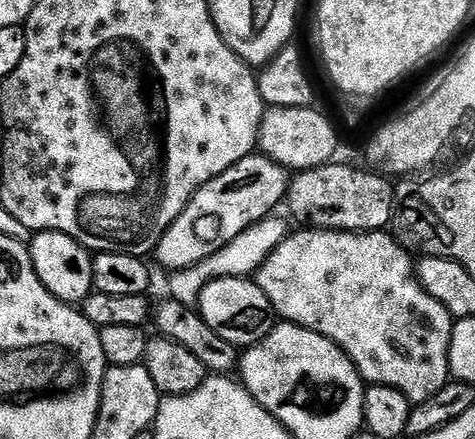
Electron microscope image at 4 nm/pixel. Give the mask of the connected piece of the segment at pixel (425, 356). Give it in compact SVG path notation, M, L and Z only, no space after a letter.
M385 230L380 232L308 231L297 232L294 236L293 233L286 235L285 241L262 262L261 267L255 273L255 283L261 287L263 294L267 294L274 313L282 321L290 324L298 324L300 328L318 332L319 335L325 336L331 342L338 344L349 355L349 361L360 372L362 380L369 384L382 384L383 386L391 386L395 390L399 390L408 398L410 405L416 406L422 404L423 402L427 402L427 398L439 394L439 390L443 390L445 385L450 383L451 380L451 373L449 371L449 342L455 321L446 308L439 306L439 302L435 302L435 298L431 298L423 290L421 281L417 279L415 260L412 260L405 253L407 251L406 245L396 235L390 234Z

